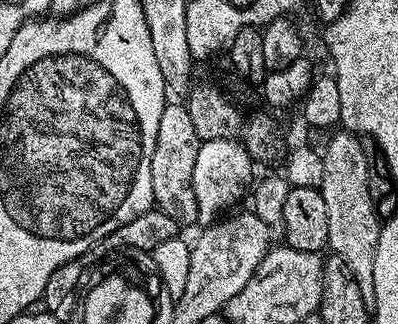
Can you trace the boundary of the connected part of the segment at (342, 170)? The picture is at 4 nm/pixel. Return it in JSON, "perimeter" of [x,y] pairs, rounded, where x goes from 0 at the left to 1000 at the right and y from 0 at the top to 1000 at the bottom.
{"perimeter":[[[887,407],[844,410],[829,414],[819,463],[807,466],[814,512],[807,593],[824,639],[824,759],[854,790],[854,802],[864,802],[864,815],[874,815],[874,827],[884,827],[884,852],[894,852],[894,877],[905,877],[905,914],[915,914],[930,938],[940,929],[935,827],[945,827],[945,753],[960,713],[925,580],[935,515],[920,491],[912,429],[902,417]]]}

